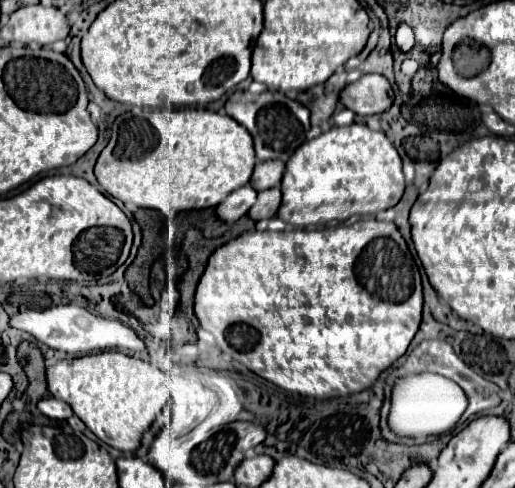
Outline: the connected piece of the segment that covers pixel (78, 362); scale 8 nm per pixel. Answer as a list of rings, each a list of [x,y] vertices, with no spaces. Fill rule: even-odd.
[[[101,351],[59,361],[55,367],[47,369],[47,383],[53,397],[67,401],[75,415],[103,443],[123,453],[139,449],[143,433],[169,399],[169,389],[163,387],[163,373],[157,367],[119,351]]]

